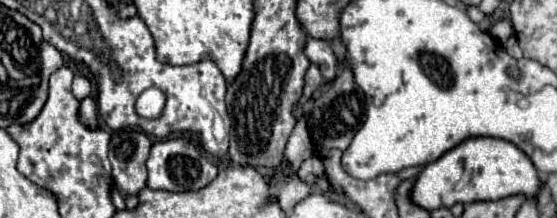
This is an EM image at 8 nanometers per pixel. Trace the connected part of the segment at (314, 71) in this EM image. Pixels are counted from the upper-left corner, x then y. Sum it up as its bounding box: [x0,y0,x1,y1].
[303,64,323,98]

